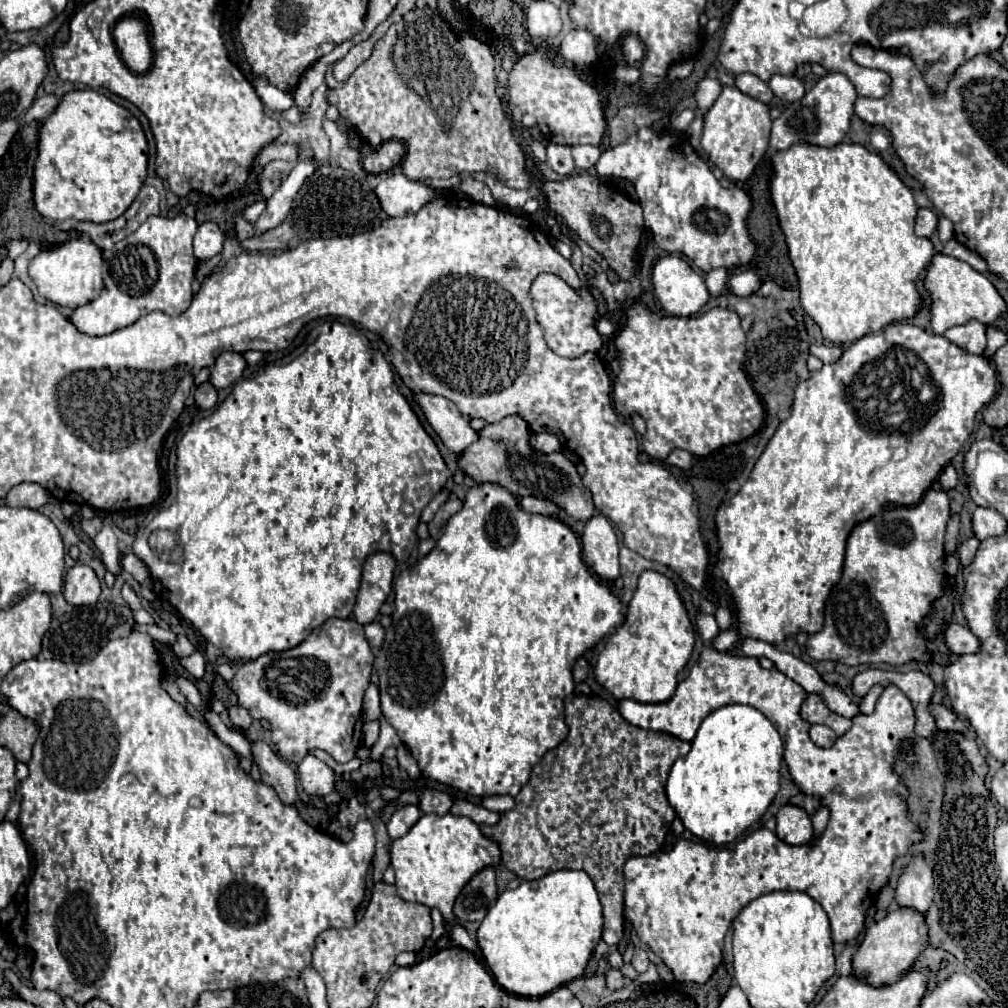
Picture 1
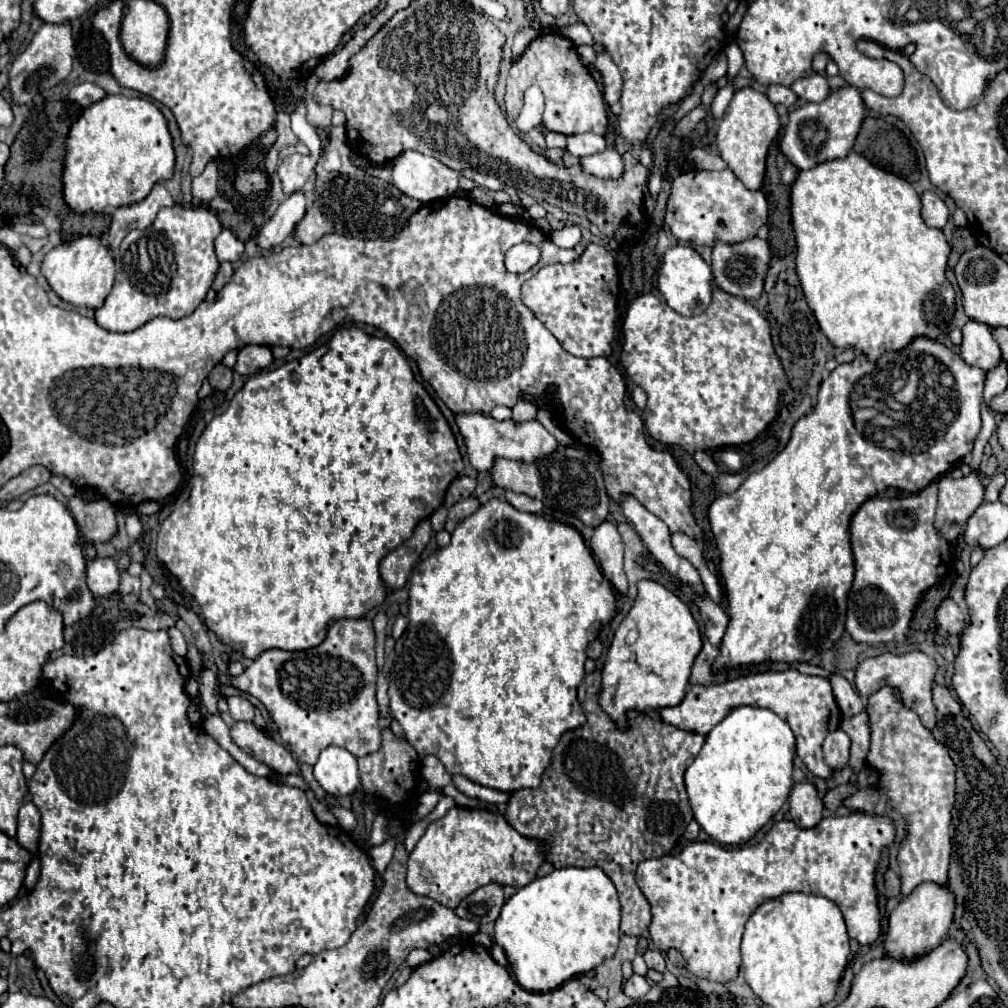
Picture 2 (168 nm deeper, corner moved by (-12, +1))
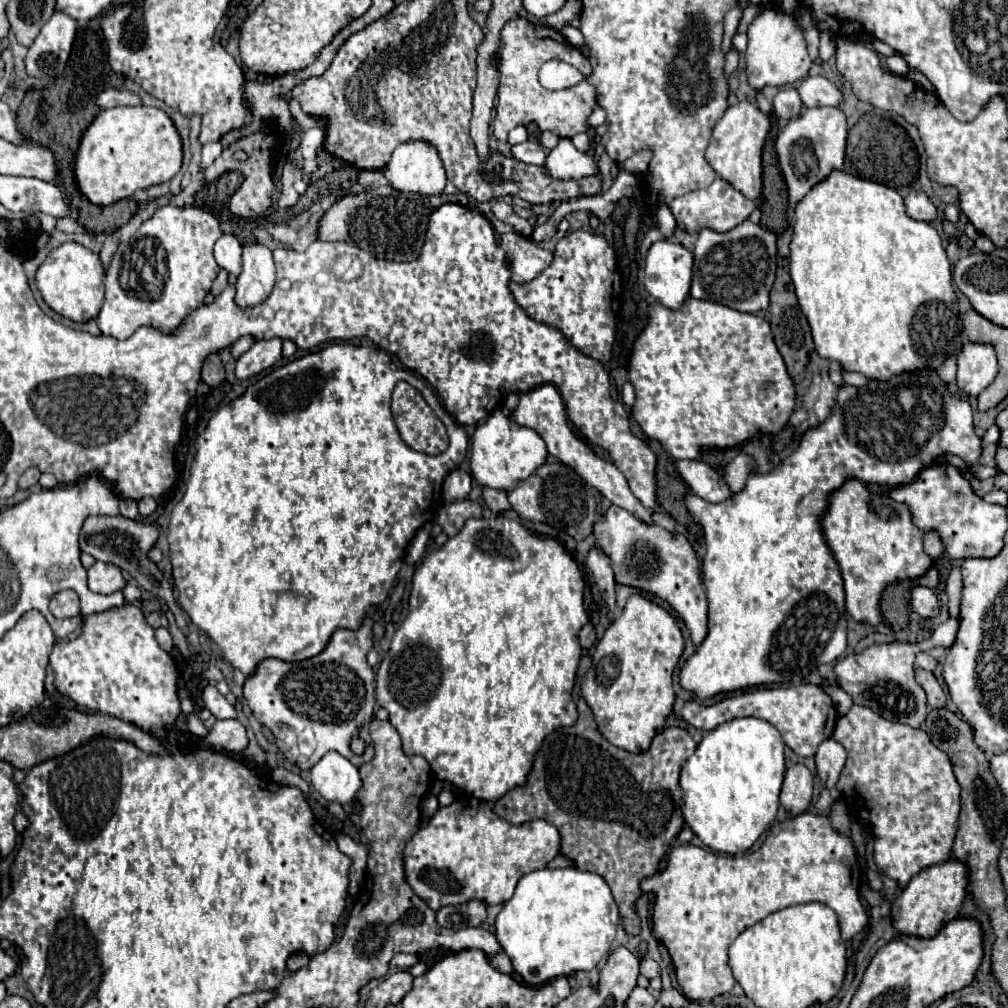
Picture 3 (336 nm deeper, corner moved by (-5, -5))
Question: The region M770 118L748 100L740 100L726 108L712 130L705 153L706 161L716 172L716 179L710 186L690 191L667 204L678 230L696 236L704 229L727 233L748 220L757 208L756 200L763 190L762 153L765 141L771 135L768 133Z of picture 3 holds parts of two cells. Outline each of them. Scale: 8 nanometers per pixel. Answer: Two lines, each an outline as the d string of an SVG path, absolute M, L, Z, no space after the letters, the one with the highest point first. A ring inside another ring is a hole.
M748 100L729 105L722 118L716 122L705 153L706 161L718 177L728 181L744 197L755 201L763 190L762 153L765 141L771 135L768 133L770 118L770 115L762 113L756 104Z
M716 176L710 186L676 197L667 206L676 221L676 228L689 233L689 235L697 236L704 229L727 233L734 227L739 227L740 223L747 221L754 209L757 208L757 202L744 197L728 181Z

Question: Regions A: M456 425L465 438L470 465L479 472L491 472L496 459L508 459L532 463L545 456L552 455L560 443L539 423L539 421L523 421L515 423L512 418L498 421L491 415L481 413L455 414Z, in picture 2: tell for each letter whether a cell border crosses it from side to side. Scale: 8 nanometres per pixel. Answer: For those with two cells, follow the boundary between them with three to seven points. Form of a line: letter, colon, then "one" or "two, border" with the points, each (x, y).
A: one

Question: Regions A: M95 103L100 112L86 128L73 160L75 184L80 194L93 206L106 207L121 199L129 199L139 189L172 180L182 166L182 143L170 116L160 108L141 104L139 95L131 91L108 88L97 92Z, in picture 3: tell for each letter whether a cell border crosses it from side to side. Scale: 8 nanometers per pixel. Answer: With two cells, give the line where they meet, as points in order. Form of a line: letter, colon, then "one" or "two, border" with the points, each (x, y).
A: two, border (141, 104), (118, 105), (100, 110)

